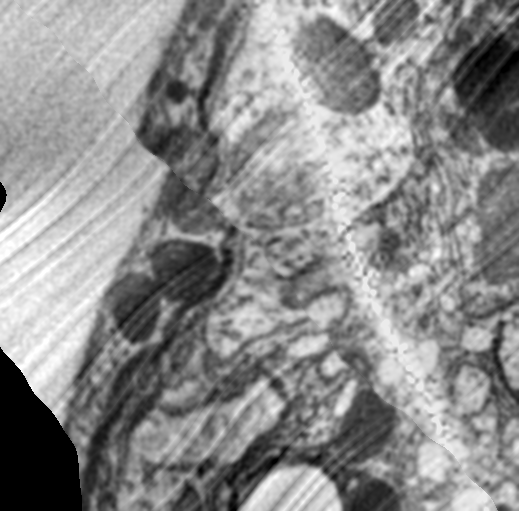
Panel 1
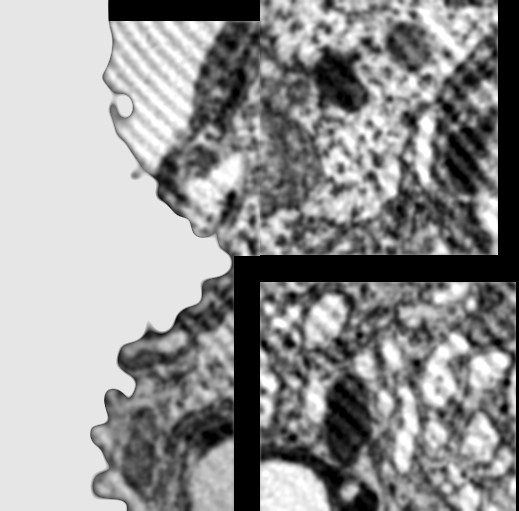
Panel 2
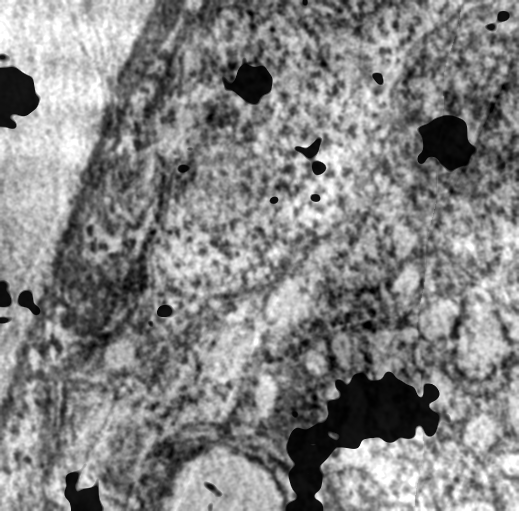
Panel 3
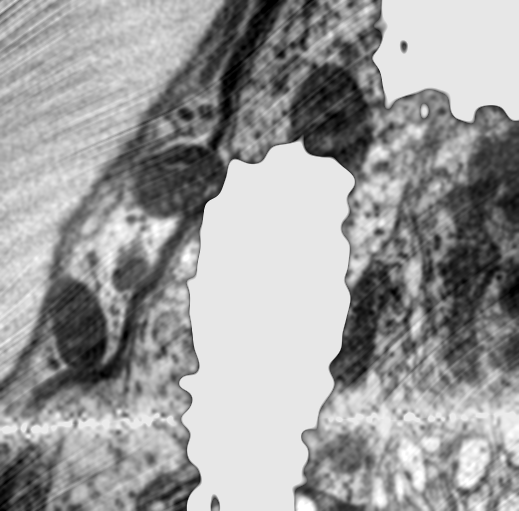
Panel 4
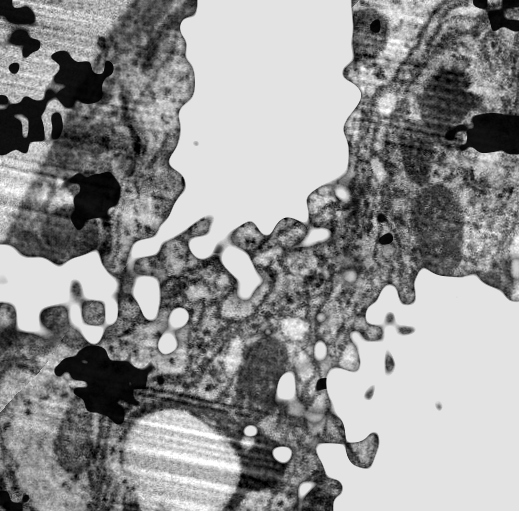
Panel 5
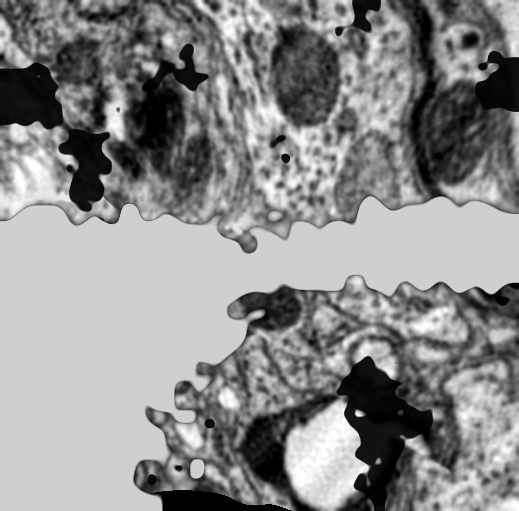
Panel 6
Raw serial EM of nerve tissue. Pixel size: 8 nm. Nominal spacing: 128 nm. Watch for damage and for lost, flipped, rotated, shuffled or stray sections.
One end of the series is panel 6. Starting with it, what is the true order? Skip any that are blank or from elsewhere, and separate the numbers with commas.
6, 4, 1, 5, 2, 3

